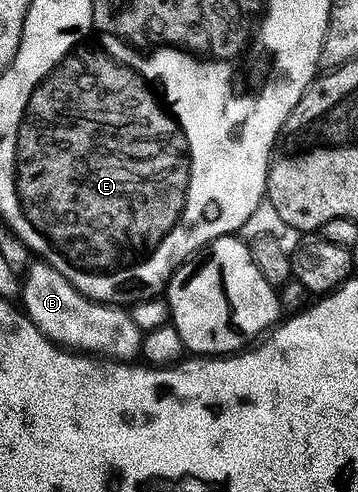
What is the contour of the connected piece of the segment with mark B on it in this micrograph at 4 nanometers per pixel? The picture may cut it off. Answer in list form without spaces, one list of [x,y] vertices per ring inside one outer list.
[[[36,259],[31,262],[28,273],[22,278],[23,299],[23,312],[28,314],[34,327],[61,349],[125,363],[135,362],[141,356],[145,334],[138,323],[134,323],[127,308],[92,301],[74,288],[66,275],[58,275],[58,271],[45,261]]]

